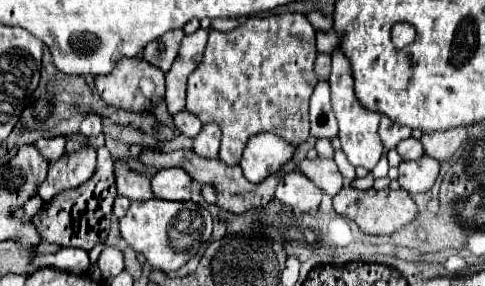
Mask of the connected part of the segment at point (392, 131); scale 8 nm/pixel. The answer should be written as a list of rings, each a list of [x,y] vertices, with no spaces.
[[[381,118],[381,124],[379,124],[379,138],[381,138],[385,150],[393,150],[401,140],[407,140],[409,136],[411,136],[409,128],[401,128],[399,124],[393,124],[391,120]]]

